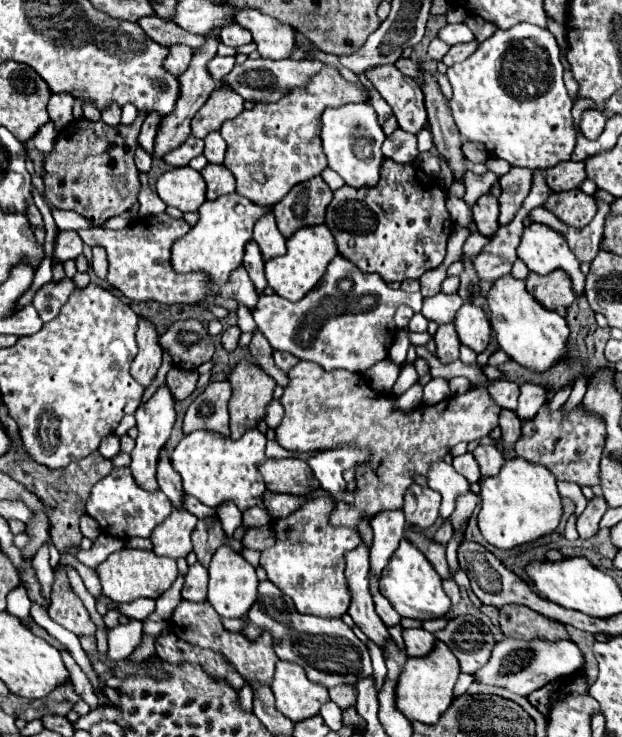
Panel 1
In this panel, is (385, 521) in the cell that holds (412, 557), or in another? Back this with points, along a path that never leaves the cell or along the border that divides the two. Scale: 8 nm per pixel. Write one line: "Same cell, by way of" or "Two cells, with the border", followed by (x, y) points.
Two cells, with the border (379, 581), (390, 558), (398, 549), (400, 542), (405, 539)

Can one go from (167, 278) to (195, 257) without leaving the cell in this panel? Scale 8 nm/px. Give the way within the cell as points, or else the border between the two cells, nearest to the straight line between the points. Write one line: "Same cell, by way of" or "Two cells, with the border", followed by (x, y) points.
Two cells, with the border (190, 231), (179, 240), (176, 240), (171, 247), (170, 260), (172, 270), (183, 275), (202, 272), (202, 274), (206, 274), (210, 278), (210, 281)

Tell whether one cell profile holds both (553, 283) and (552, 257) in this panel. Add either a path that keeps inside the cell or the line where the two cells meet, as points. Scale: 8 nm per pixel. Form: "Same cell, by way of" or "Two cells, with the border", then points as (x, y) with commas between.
Two cells, with the border (531, 271), (542, 276), (548, 275), (557, 269), (565, 271), (569, 275), (569, 279), (571, 279), (573, 293), (577, 295)

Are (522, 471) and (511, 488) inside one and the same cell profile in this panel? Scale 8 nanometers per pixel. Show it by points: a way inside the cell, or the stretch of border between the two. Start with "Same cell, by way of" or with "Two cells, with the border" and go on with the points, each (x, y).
Same cell, by way of (518, 480)

